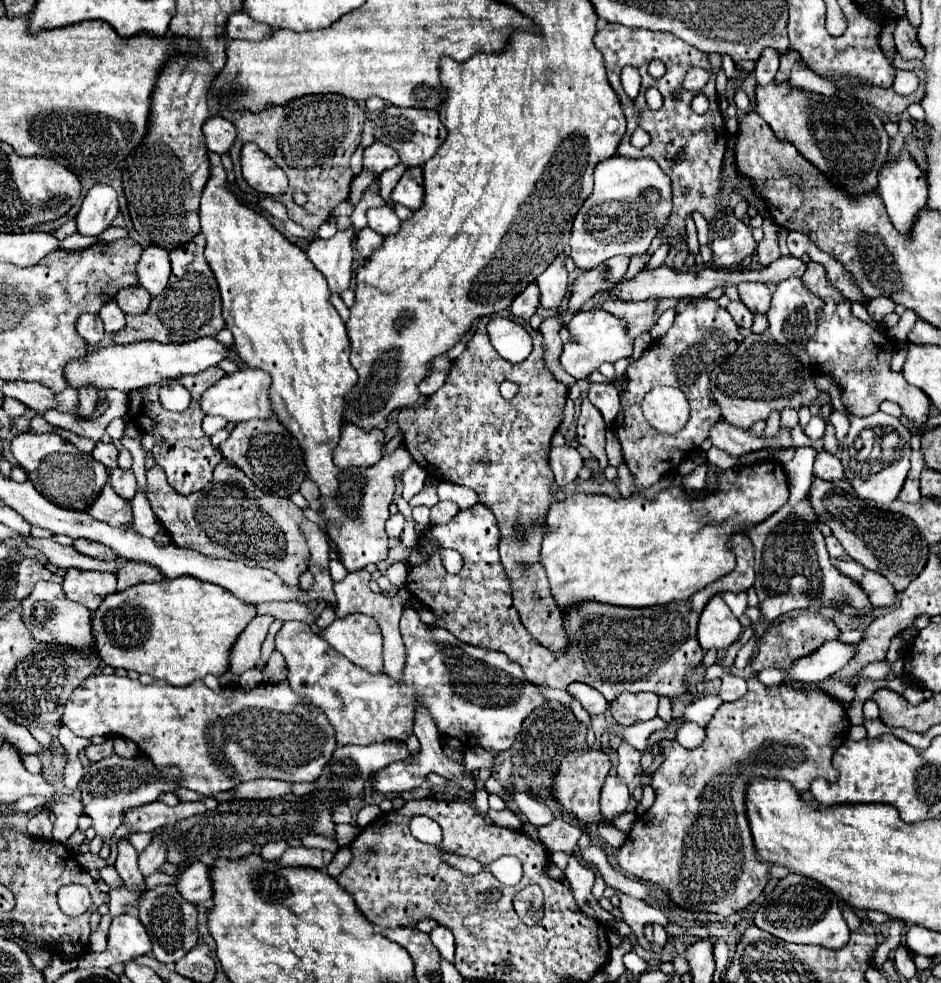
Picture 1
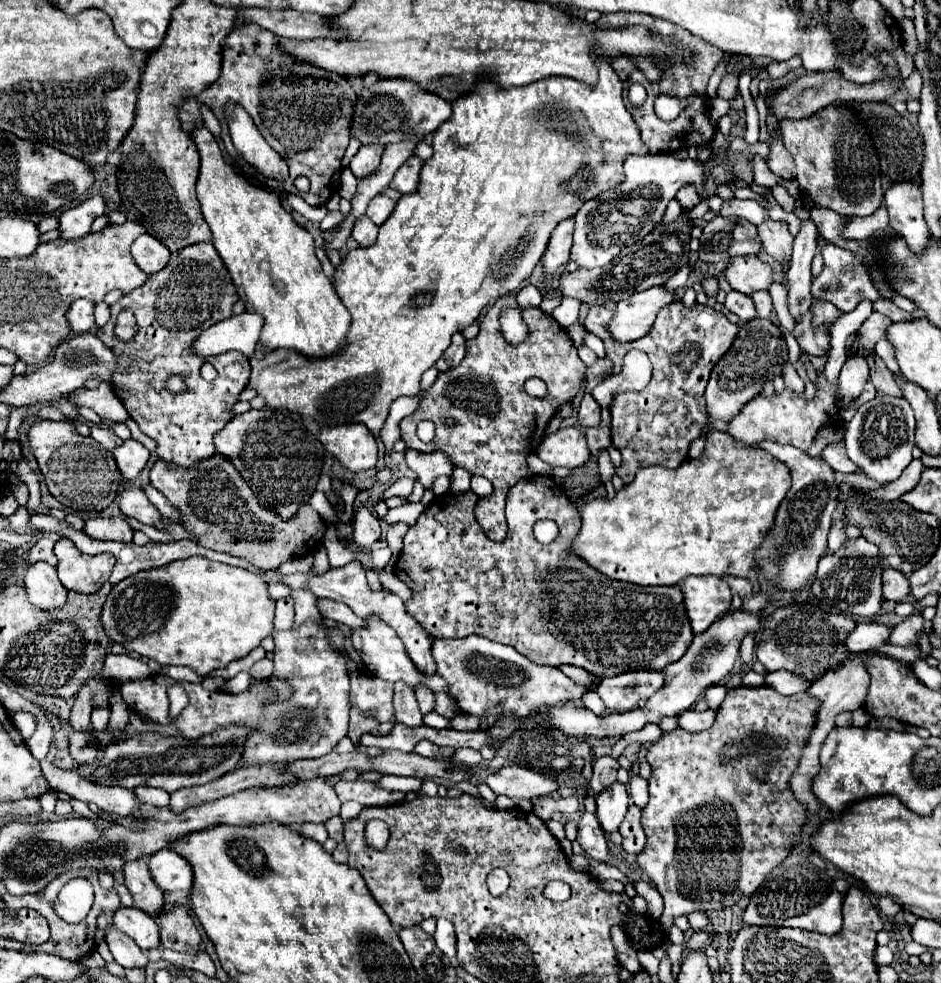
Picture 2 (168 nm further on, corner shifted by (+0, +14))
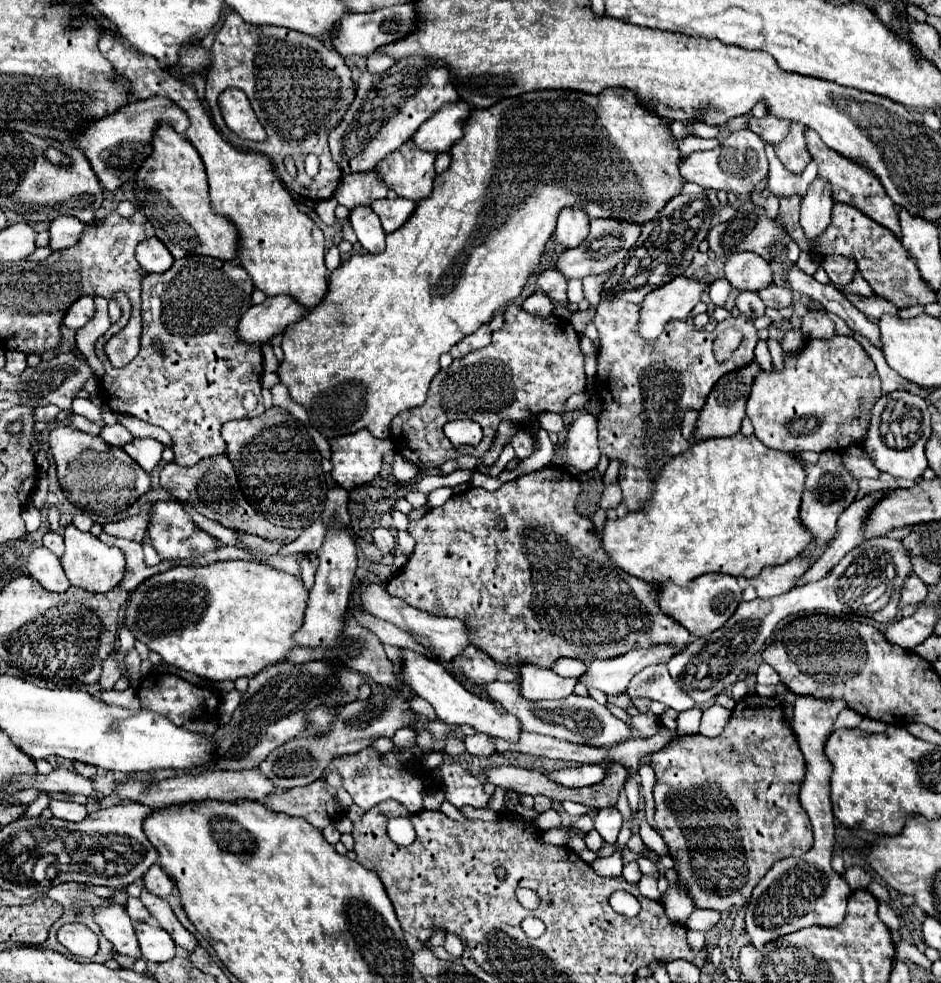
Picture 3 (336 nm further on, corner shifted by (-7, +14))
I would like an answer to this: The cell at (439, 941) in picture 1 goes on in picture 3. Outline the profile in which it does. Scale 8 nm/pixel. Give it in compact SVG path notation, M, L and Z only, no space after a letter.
M446 933L444 949L446 949L450 955L454 955L456 959L460 959L460 955L462 955L462 951L464 951L464 947L462 947L462 941L460 941L460 937L458 937L456 933Z

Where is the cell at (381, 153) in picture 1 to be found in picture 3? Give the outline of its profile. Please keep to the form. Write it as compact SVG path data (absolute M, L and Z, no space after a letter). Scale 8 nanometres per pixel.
M372 169L370 173L350 173L344 175L334 199L352 209L354 205L370 205L374 199L382 199L386 197L388 189L386 185L382 185L382 181L378 181L378 171Z

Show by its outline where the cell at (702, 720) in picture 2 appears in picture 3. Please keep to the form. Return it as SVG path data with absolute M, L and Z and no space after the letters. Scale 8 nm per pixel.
M712 705L708 709L704 709L702 713L702 723L700 723L700 733L706 737L716 737L724 731L728 719L730 719L732 711L720 705Z

